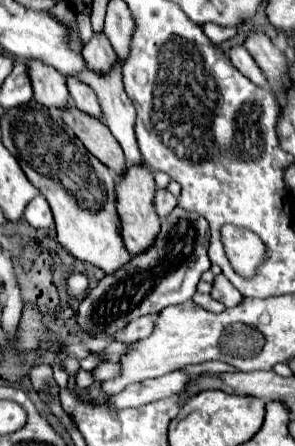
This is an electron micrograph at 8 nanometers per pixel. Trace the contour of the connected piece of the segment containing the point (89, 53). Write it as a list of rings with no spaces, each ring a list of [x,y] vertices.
[[[99,32],[99,34],[93,34],[93,38],[83,46],[83,58],[89,70],[105,72],[115,64],[117,54],[109,46],[109,40],[103,36],[103,32]]]

